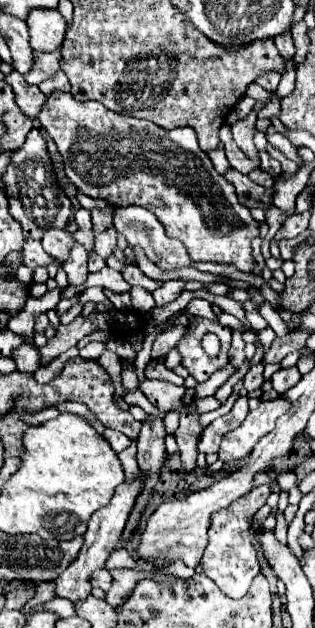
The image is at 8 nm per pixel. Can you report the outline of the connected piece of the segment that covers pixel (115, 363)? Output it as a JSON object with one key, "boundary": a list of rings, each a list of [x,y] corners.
{"boundary":[[[105,349],[101,356],[98,358],[97,363],[107,369],[109,375],[113,379],[115,385],[115,401],[121,409],[129,410],[129,405],[122,399],[123,387],[121,384],[122,366],[119,361],[119,356]]]}

